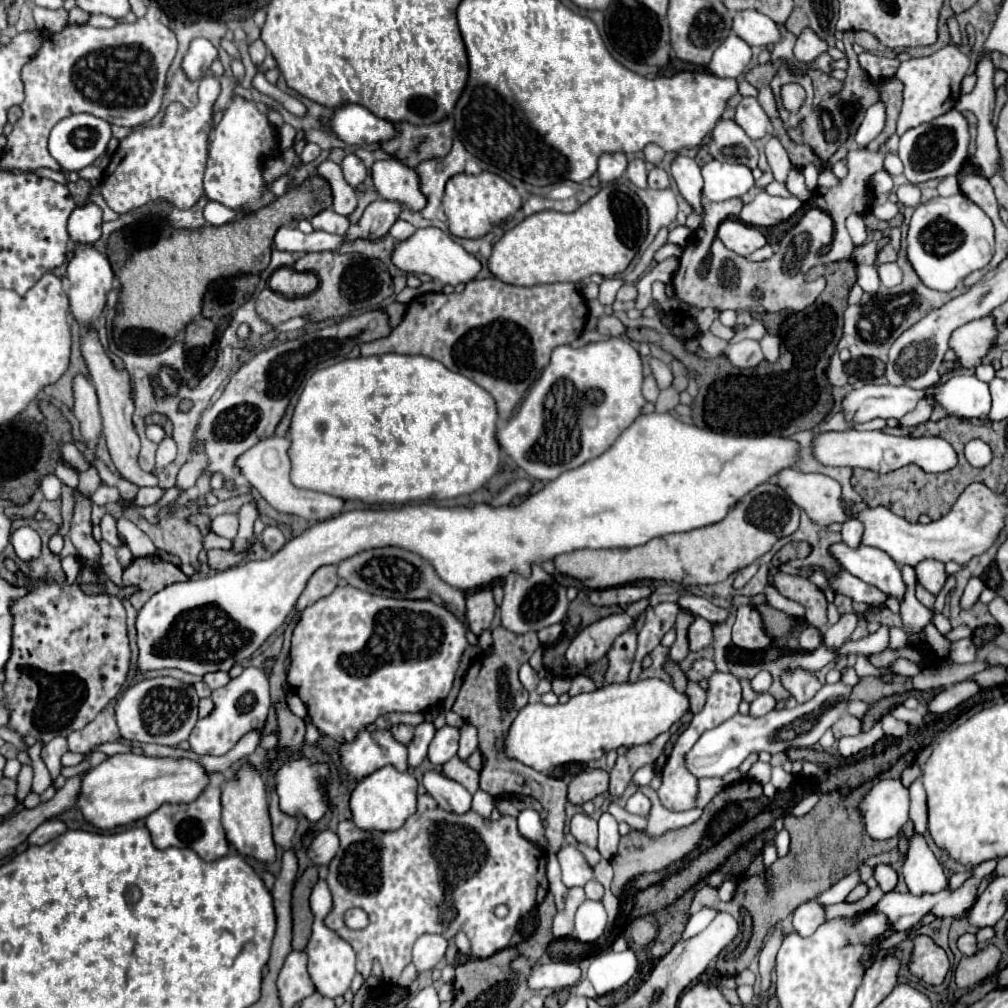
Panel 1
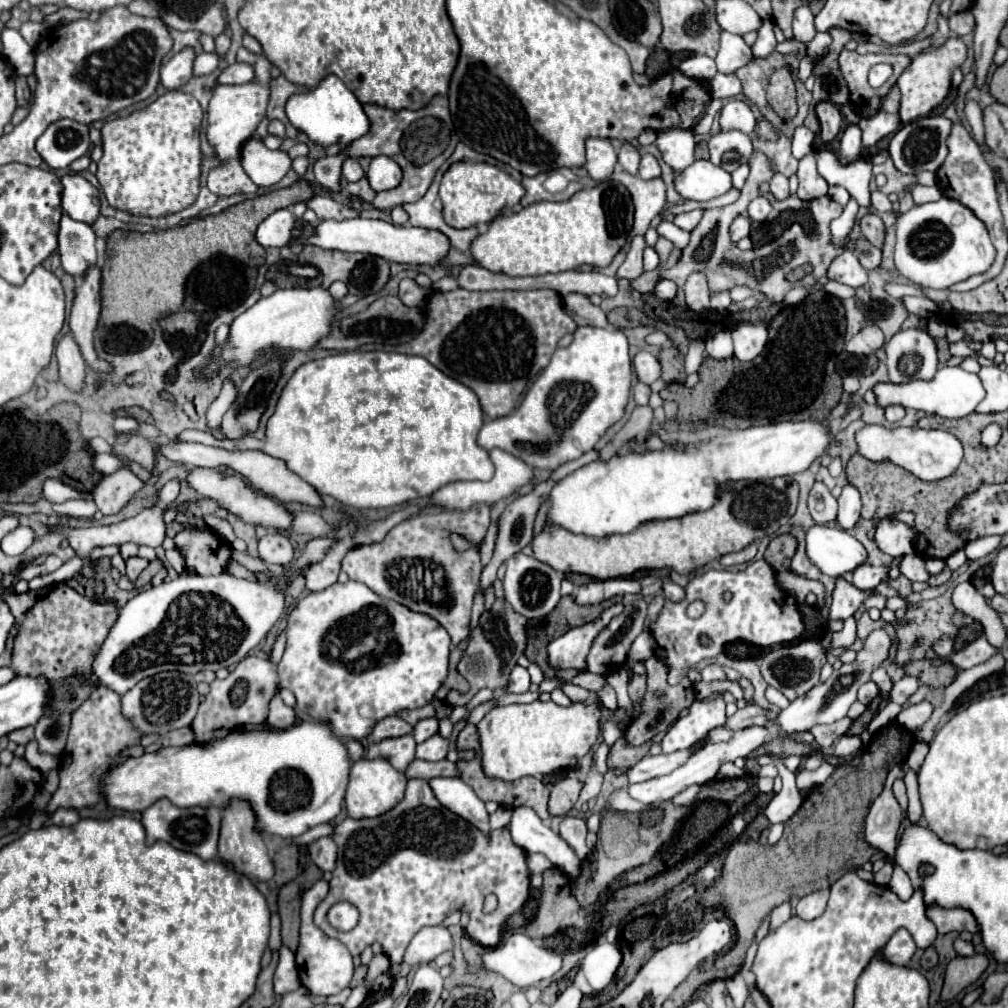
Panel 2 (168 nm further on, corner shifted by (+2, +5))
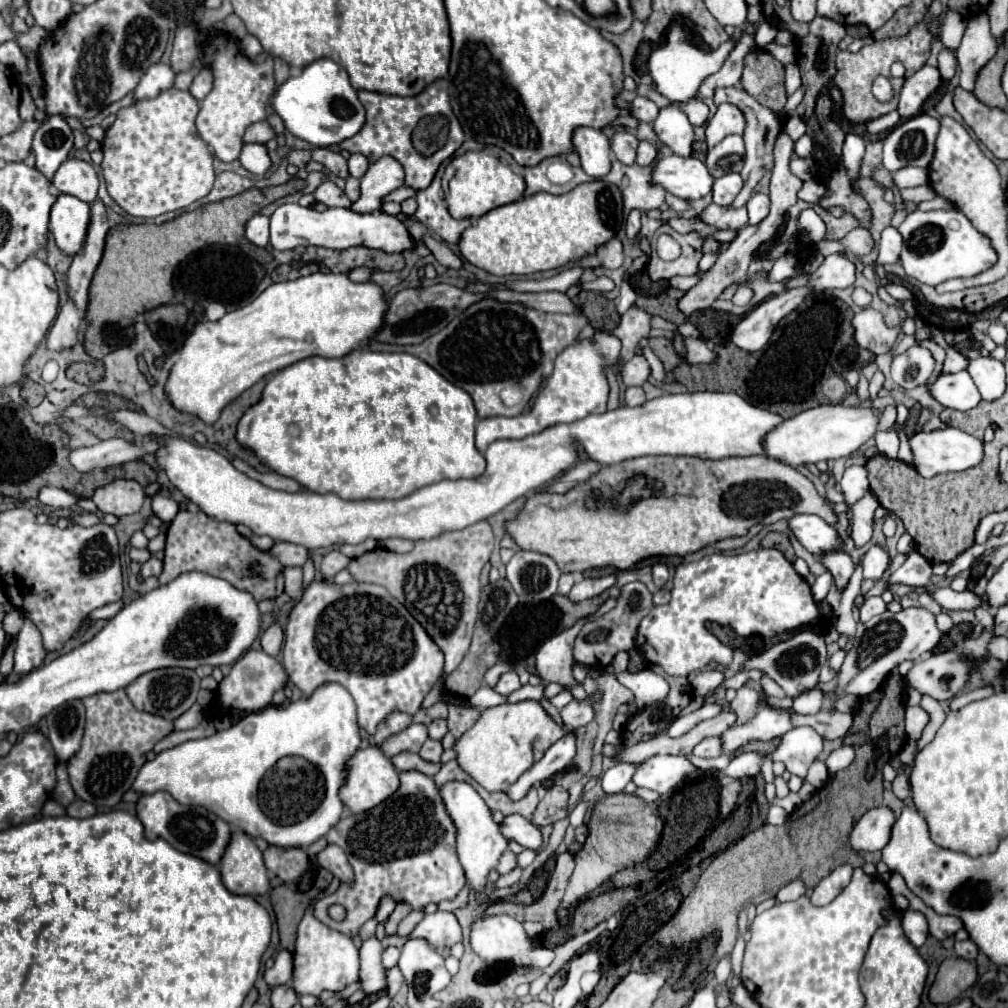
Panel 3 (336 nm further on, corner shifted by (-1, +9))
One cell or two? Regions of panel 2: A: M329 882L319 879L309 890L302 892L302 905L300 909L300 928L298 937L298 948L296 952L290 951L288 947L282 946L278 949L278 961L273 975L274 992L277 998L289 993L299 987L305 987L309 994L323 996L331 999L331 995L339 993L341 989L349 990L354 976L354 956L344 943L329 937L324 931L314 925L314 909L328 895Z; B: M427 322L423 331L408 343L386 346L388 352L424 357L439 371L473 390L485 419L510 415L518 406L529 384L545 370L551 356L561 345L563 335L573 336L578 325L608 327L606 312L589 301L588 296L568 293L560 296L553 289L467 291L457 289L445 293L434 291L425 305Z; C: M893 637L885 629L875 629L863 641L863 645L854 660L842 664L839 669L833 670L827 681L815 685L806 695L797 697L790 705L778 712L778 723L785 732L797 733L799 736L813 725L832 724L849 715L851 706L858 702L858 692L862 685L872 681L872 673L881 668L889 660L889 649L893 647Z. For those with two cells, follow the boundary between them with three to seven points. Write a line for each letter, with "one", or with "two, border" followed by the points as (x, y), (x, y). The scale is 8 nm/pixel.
A: two, border (294, 952), (297, 975), (302, 986)
B: two, border (561, 296), (562, 308), (577, 325)
C: one

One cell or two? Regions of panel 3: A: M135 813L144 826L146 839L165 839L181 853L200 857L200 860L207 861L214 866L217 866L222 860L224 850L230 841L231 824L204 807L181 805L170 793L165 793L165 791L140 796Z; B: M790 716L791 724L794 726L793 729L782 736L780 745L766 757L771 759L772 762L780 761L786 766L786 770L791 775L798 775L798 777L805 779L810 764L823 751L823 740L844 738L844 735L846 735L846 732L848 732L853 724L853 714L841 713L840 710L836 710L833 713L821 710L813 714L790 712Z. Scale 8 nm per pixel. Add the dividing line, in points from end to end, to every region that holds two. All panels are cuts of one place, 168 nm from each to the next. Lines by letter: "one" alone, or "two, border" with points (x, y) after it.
A: one
B: two, border (794, 727), (797, 724), (810, 726), (823, 739)

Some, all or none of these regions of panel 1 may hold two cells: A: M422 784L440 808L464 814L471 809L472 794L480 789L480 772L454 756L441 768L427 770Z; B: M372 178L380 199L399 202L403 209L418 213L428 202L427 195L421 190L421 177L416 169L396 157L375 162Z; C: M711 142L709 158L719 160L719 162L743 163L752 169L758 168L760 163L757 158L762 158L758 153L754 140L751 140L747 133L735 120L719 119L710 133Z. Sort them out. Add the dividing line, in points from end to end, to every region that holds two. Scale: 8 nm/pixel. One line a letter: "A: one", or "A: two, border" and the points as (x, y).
A: two, border (441, 768), (440, 770), (447, 777), (458, 781), (471, 794)
B: one
C: one

